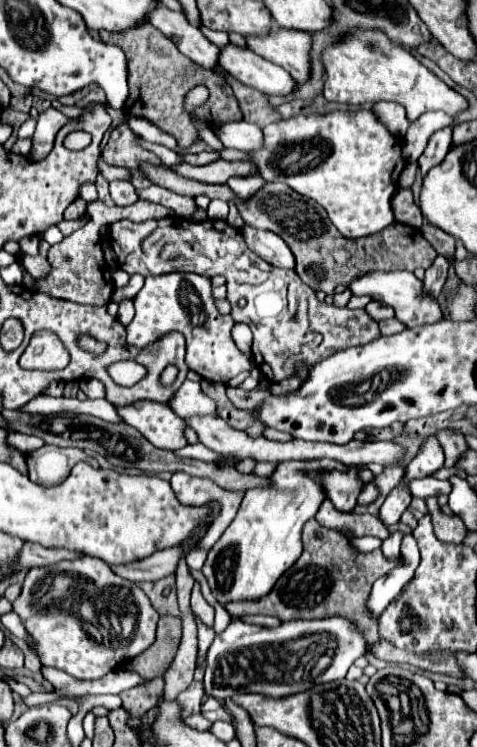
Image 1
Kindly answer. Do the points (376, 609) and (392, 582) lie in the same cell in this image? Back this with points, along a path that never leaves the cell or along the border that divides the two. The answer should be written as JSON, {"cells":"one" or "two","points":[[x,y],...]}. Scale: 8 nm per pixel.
{"cells":"one","points":[[381,596]]}

